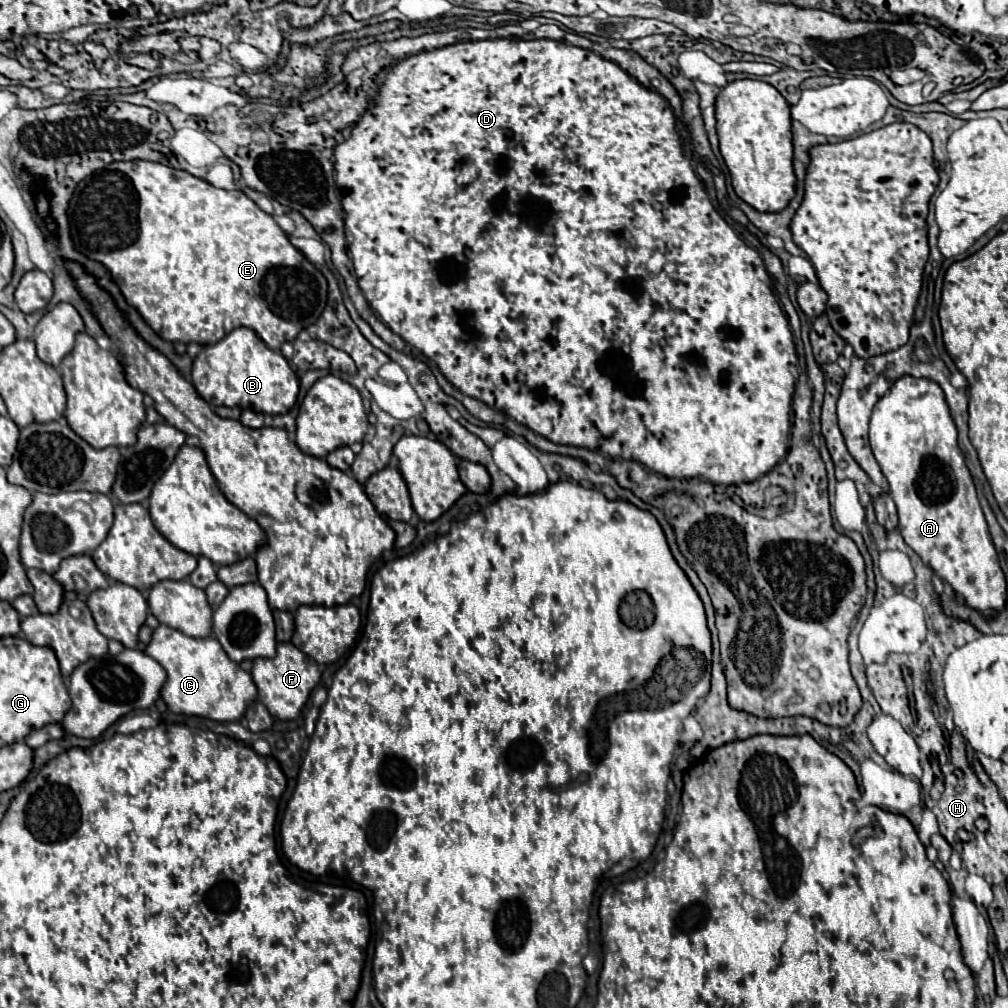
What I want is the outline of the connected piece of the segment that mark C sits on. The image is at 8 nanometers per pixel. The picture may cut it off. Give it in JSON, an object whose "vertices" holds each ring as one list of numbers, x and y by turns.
{"vertices":[[160,625,152,633,146,653,156,659,168,673,162,687,162,699,174,713,206,717,220,723,240,721,246,709,256,701,256,685,238,663,234,663,214,637,194,639,178,629]]}

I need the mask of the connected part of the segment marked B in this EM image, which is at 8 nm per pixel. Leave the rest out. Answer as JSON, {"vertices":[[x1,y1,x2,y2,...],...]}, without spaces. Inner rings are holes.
{"vertices":[[238,327,214,345,206,345,192,365,192,383,210,405,254,409,264,415,284,415,298,399,300,383,282,353,272,351,248,327]]}

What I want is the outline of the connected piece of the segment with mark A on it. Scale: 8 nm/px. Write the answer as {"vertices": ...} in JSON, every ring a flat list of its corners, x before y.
{"vertices":[[898,379,890,393,876,403,870,419,870,447,888,481,890,497,896,503,900,517,898,529,904,541,920,555,920,559,934,571,938,579,956,591,966,607,978,609,984,619,990,619,994,613,998,613,998,609,1002,609,1002,605,1006,605,1006,577,1002,573,972,477,964,465,964,457,956,439,958,431,950,417,944,393,934,381,928,379]]}

